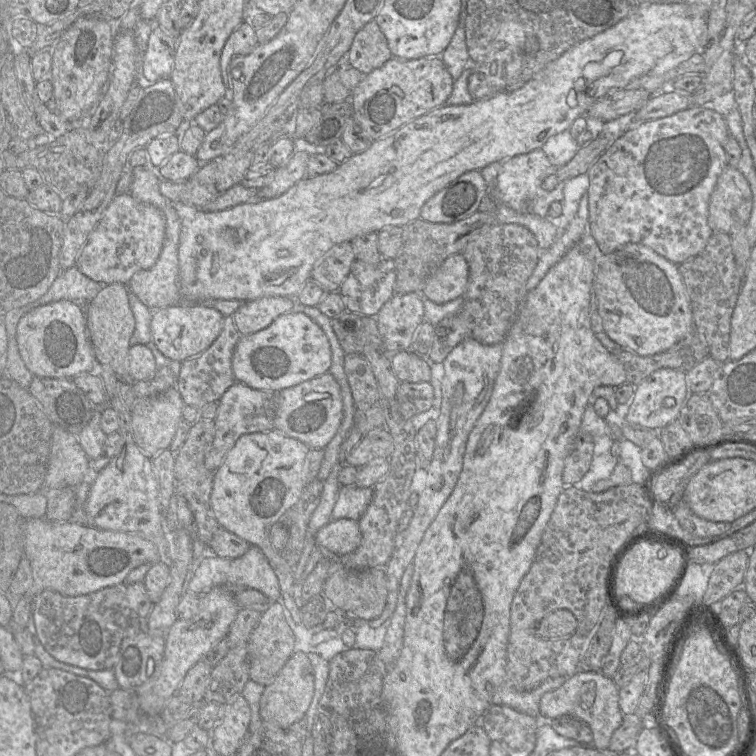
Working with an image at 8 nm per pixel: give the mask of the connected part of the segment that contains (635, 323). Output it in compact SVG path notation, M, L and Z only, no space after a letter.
M628 244L597 257L594 293L604 332L623 350L636 355L666 351L694 331L691 306L678 266L648 247Z

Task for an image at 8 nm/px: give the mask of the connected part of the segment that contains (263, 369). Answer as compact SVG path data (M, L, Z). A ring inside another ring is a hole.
M288 312L268 327L240 338L234 350L232 369L236 381L257 390L278 393L329 372L331 363L330 343L322 328L302 312Z

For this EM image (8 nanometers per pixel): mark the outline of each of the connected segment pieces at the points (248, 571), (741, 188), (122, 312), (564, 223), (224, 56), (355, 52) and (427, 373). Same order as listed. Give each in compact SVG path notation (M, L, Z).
M251 545L247 552L238 558L208 557L202 560L189 581L186 593L200 595L213 587L231 589L253 588L270 600L279 600L281 596L278 578L262 551Z
M734 167L726 168L710 197L710 228L714 233L731 235L735 229L747 224L752 204L752 192L745 177Z
M112 283L103 285L101 291L85 307L86 325L98 365L108 365L116 376L128 384L134 381L129 375L128 352L135 319L129 305L127 285Z
M587 174L579 175L565 182L563 189L562 214L557 218L545 217L546 221L556 225L557 229L562 232L571 223L575 217L582 196L587 193L589 178Z
M245 21L229 36L220 57L221 74L228 91L231 88L230 62L237 56L250 54L258 44L256 29Z
M371 20L356 33L343 63L368 74L392 57L385 35L377 22Z
M410 349L390 354L390 363L400 382L429 382L431 379L431 370L427 362Z

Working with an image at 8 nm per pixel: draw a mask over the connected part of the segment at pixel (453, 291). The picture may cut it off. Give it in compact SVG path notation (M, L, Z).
M452 255L427 280L421 294L436 304L445 304L463 297L468 277L469 268L463 255Z

